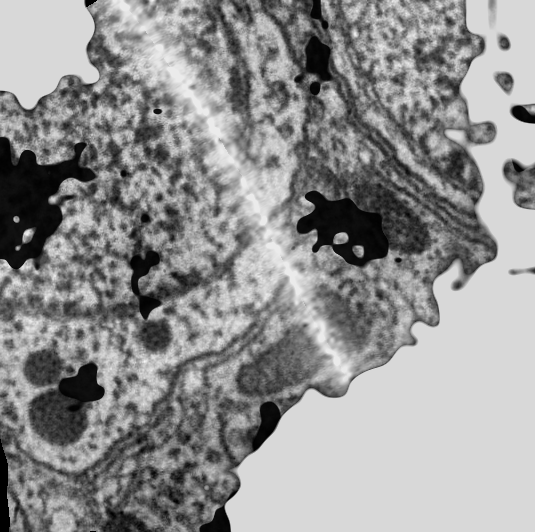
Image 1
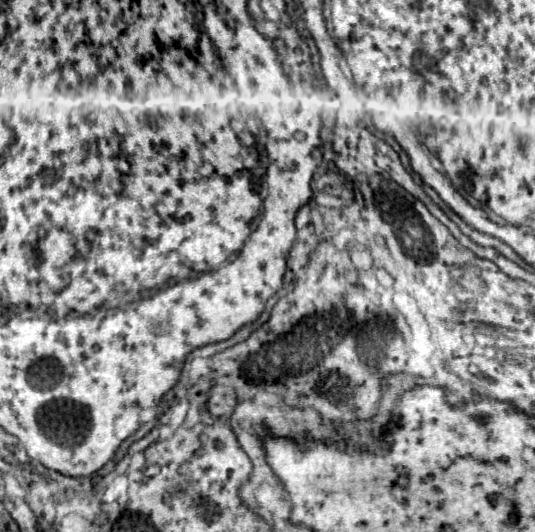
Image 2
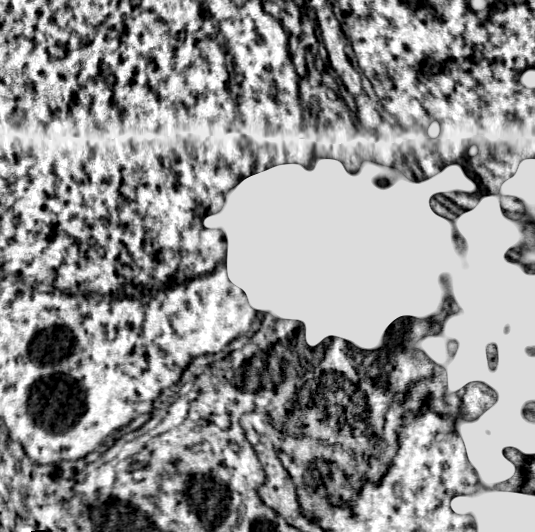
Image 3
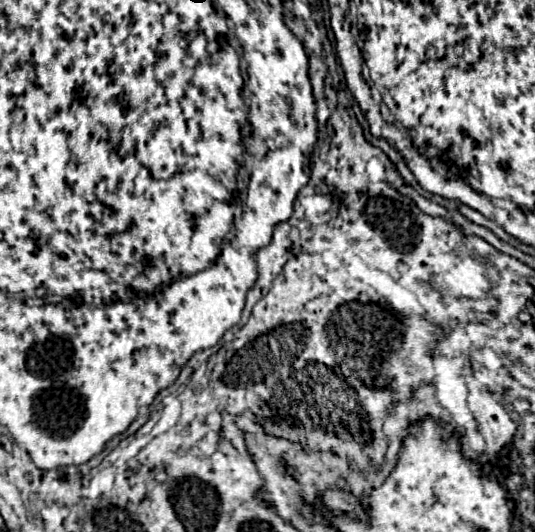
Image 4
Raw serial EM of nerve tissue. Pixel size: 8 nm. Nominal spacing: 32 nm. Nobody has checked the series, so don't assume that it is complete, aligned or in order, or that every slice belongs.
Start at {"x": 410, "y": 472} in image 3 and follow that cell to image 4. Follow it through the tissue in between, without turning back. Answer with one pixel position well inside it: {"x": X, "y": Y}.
{"x": 433, "y": 515}

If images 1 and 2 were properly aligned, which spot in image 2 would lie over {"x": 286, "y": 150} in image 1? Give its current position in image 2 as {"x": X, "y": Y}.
{"x": 302, "y": 153}

